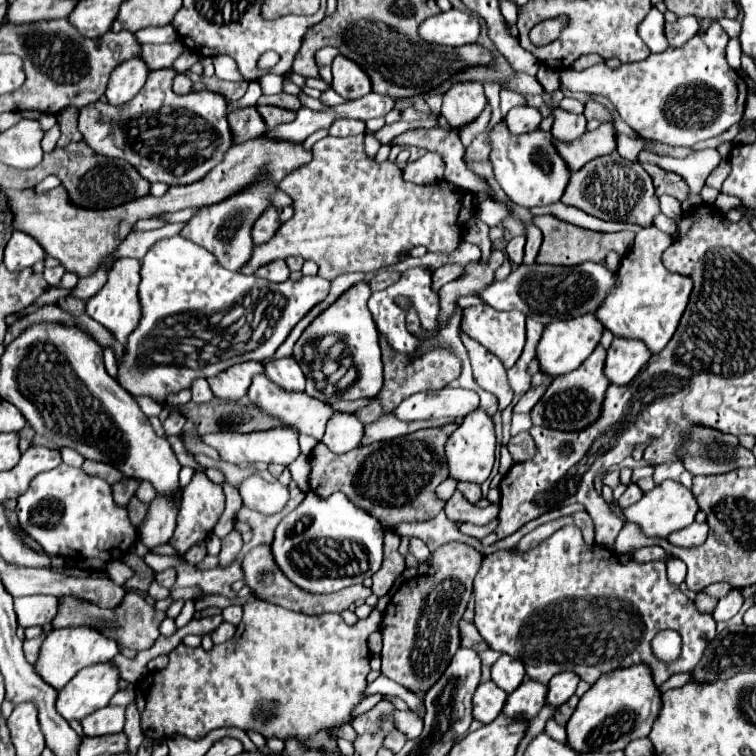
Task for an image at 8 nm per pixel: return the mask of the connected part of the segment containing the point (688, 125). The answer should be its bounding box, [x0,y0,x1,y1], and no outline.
[560,22,746,146]

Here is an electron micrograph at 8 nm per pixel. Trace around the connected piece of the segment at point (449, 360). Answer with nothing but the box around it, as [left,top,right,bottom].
[356,336,462,424]

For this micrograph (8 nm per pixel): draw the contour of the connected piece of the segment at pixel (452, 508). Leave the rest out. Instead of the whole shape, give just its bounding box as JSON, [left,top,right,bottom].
[444,490,499,525]

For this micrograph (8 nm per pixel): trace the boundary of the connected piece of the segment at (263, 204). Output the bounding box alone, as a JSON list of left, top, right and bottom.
[180,180,278,270]

